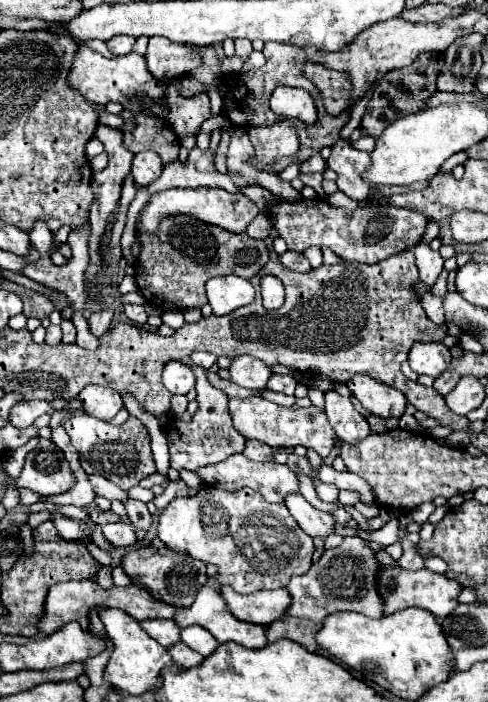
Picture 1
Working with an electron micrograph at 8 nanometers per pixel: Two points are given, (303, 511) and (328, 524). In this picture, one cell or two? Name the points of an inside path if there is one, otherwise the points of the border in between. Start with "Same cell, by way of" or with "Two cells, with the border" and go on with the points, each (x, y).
Same cell, by way of (310, 525), (328, 526)

